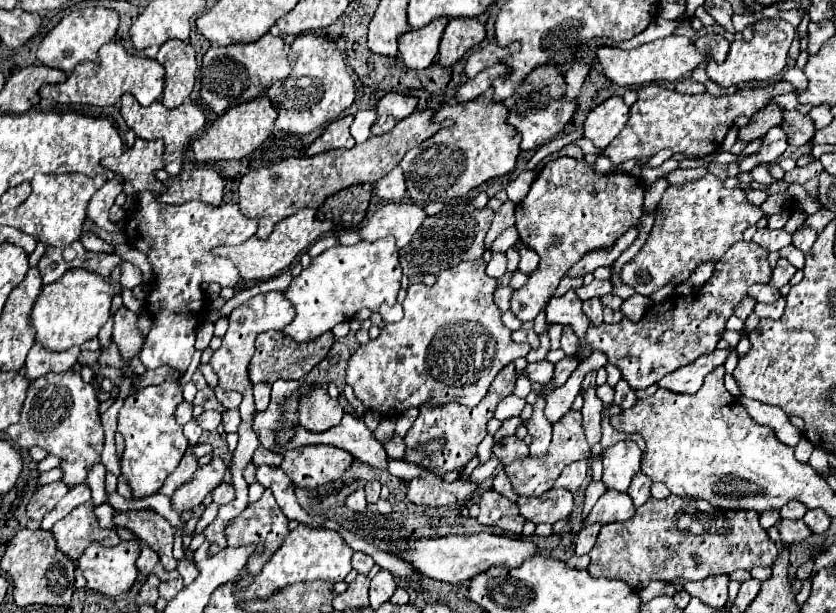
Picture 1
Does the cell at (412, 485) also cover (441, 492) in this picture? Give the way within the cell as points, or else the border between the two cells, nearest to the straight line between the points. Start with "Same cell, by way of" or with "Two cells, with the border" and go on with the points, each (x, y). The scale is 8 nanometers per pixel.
Same cell, by way of (427, 488)

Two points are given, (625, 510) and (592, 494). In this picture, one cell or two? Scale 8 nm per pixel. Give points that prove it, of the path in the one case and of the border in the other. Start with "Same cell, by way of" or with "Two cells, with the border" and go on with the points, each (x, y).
Two cells, with the border (585, 526), (584, 519), (588, 517), (588, 513), (592, 511), (596, 501), (608, 489)

